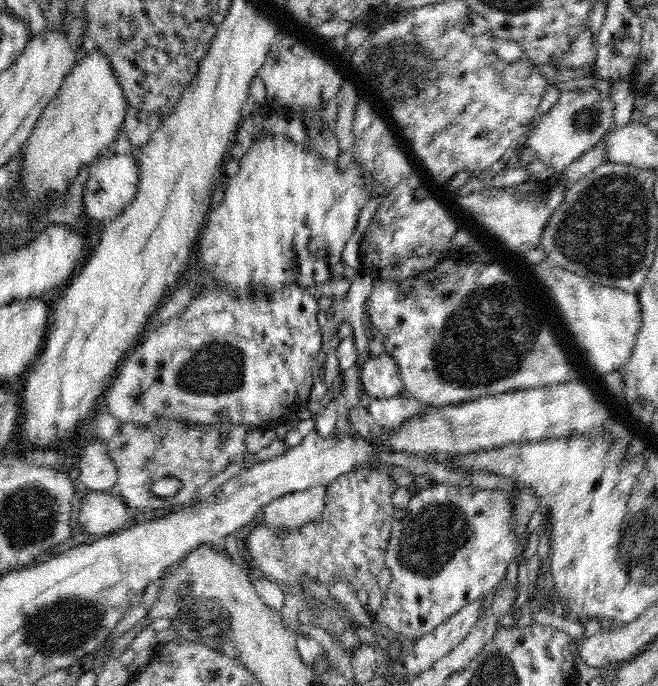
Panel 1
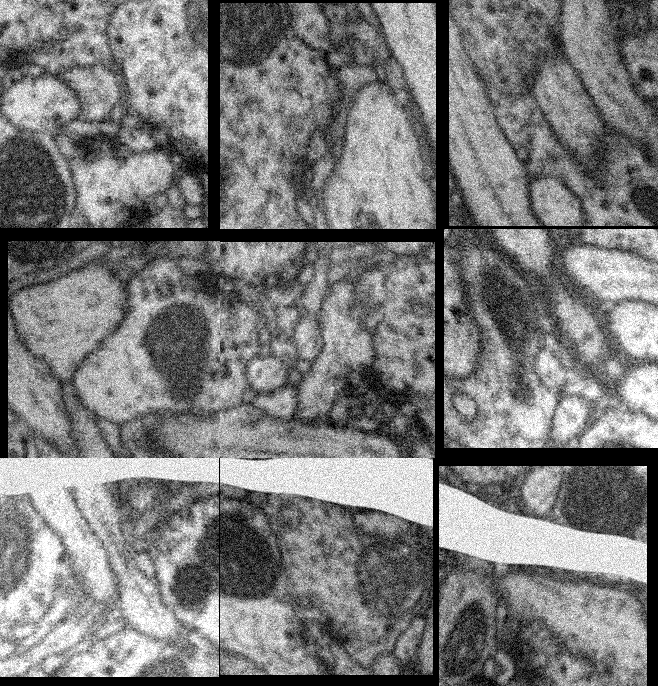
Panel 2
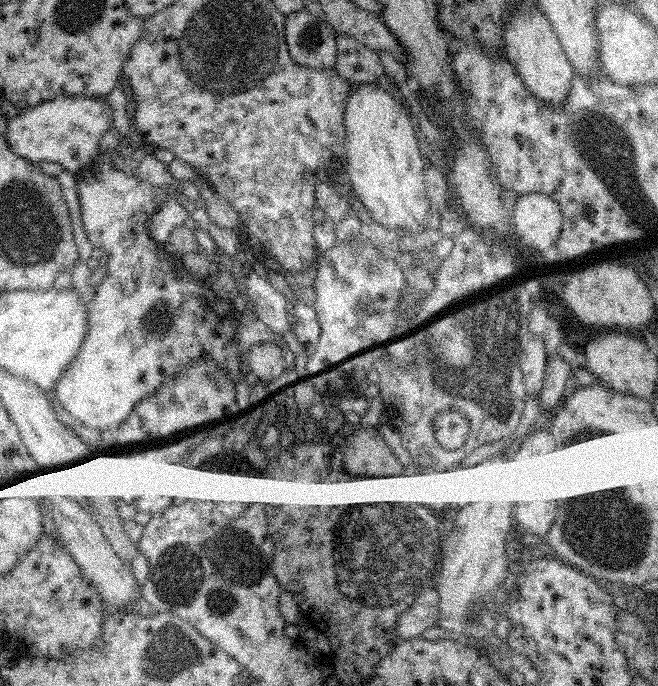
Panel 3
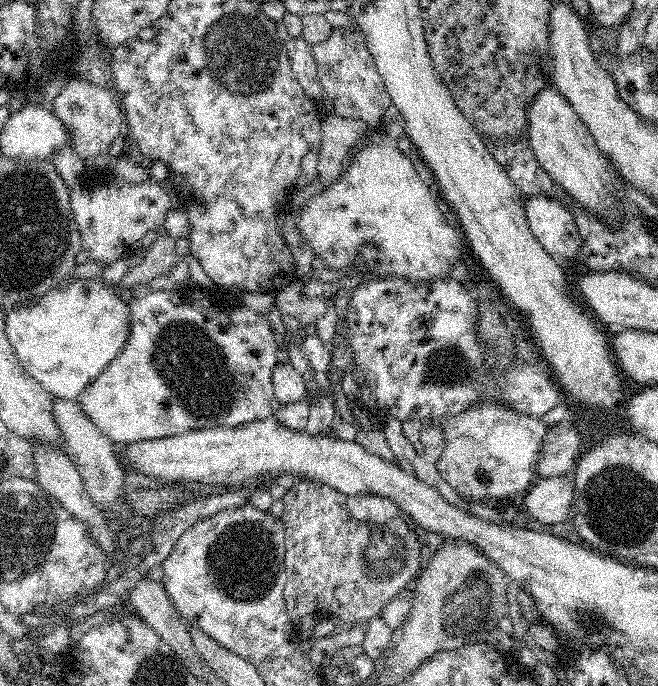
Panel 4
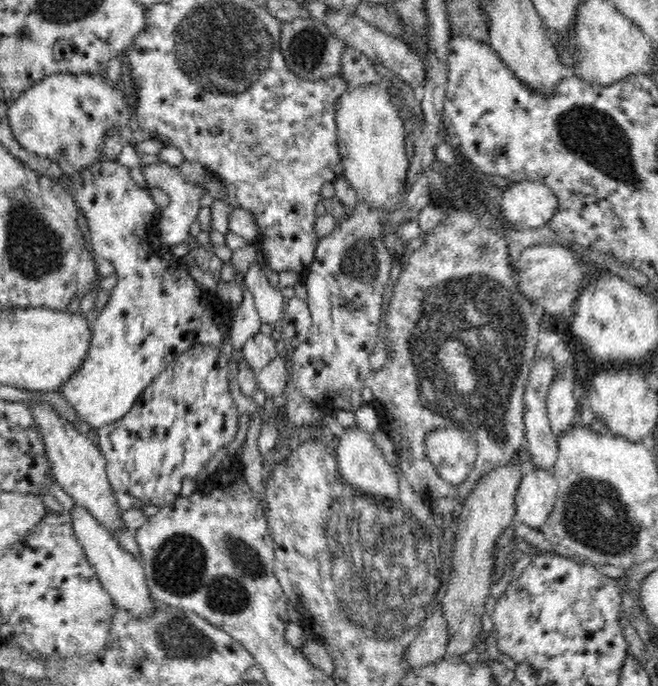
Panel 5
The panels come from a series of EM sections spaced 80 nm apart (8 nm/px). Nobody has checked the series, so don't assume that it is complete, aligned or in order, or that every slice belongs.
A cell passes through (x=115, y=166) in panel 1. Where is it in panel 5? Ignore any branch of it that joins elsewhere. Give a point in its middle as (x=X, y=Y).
(x=529, y=205)

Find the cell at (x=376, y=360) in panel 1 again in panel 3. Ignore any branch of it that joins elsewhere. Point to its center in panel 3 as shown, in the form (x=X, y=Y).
(x=267, y=361)

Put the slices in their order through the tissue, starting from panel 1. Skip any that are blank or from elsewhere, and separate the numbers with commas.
1, 4, 2, 3, 5

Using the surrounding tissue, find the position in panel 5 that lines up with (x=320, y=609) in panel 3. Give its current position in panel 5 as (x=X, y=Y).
(x=328, y=628)

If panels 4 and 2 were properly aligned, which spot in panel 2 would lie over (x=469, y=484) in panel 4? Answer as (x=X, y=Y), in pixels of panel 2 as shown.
(x=484, y=473)

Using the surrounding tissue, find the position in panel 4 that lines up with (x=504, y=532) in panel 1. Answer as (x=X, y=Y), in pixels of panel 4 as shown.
(x=174, y=552)

